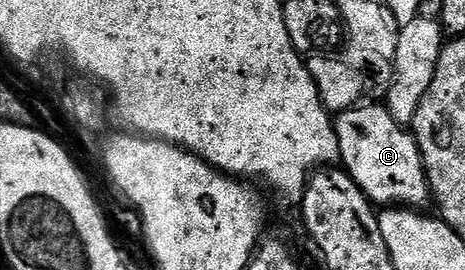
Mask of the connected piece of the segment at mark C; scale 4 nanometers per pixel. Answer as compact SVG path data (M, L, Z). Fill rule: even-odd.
M386 106L365 107L343 111L334 119L336 137L342 154L341 166L353 177L371 204L421 208L421 203L425 199L429 200L431 194L418 142L407 128L401 127L394 120Z

